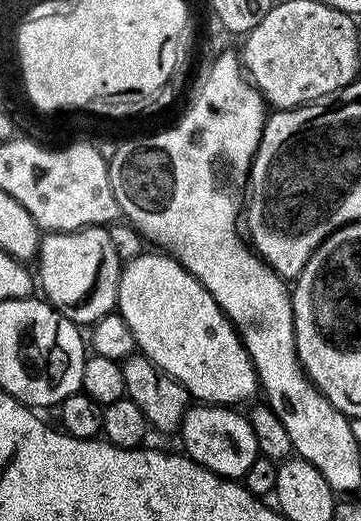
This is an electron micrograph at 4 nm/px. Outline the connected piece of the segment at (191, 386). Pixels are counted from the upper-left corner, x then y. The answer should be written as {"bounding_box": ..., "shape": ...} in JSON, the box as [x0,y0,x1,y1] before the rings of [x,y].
{"bounding_box":[117,253,260,405],"shape":[[[144,253],[136,259],[126,260],[119,272],[117,313],[131,330],[136,348],[182,383],[192,400],[207,405],[243,405],[239,403],[246,399],[254,400],[254,395],[260,390],[259,378],[231,320],[224,315],[209,292],[176,259],[166,253],[155,254],[159,255]]]}

